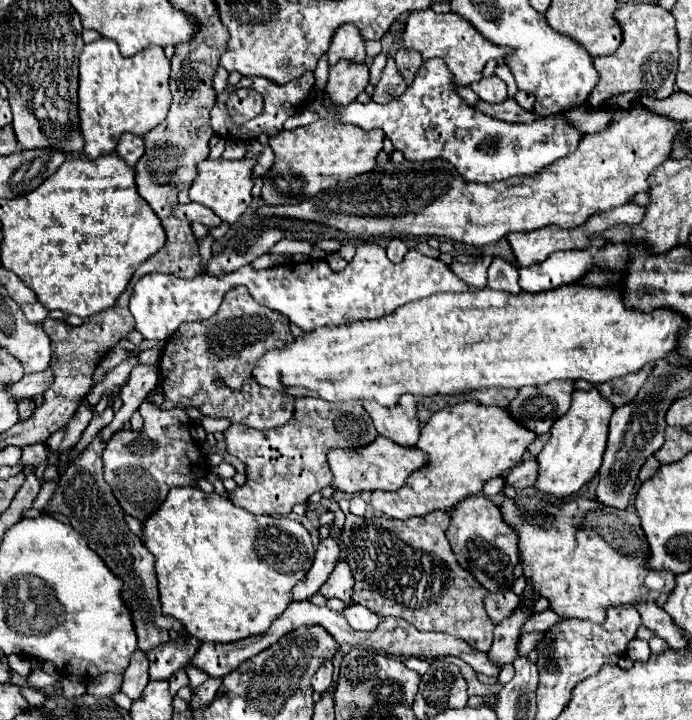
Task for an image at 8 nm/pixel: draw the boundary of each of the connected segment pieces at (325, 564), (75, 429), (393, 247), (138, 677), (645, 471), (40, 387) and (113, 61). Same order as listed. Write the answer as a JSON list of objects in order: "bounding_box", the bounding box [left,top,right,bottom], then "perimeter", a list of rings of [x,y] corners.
[{"bounding_box":[294,536,342,600],"perimeter":[[[330,536],[326,540],[320,540],[320,544],[316,546],[316,558],[314,558],[310,572],[306,574],[302,582],[294,586],[294,600],[306,600],[314,592],[318,592],[320,586],[328,580],[328,576],[336,568],[340,554],[342,554],[342,548],[336,538]]]},{"bounding_box":[48,398,92,452],"perimeter":[[[82,398],[82,408],[78,408],[74,418],[70,418],[70,424],[66,424],[62,430],[58,430],[58,432],[54,432],[54,436],[50,436],[50,440],[48,440],[50,450],[64,452],[64,450],[72,448],[80,440],[82,432],[90,424],[90,420],[92,420],[92,408],[86,402],[86,398]]]},{"bounding_box":[386,238,406,262],"perimeter":[[[394,238],[394,240],[390,240],[388,242],[388,246],[386,246],[386,252],[388,252],[388,258],[392,260],[392,262],[400,262],[402,258],[404,258],[404,254],[406,254],[406,244],[402,242],[402,240],[398,240],[398,238]]]},{"bounding_box":[122,650,150,700],"perimeter":[[[136,650],[134,656],[132,656],[132,660],[130,660],[130,666],[124,672],[122,692],[128,698],[138,700],[138,696],[142,696],[148,680],[150,678],[148,678],[148,660],[146,660],[146,654],[142,650]]]},{"bounding_box":[638,456,660,482],"perimeter":[[[650,456],[650,460],[640,468],[638,473],[638,479],[640,482],[644,482],[644,480],[648,480],[656,470],[658,470],[658,466],[660,466],[660,462],[654,458],[654,456]]]},{"bounding_box":[6,368,54,398],"perimeter":[[[48,368],[46,372],[40,372],[40,374],[26,374],[20,382],[12,384],[6,390],[18,398],[32,398],[36,394],[44,394],[52,382],[54,382],[54,372],[50,372]]]},{"bounding_box":[78,38,170,160],"perimeter":[[[100,38],[96,42],[84,44],[84,48],[80,52],[80,88],[78,88],[80,130],[82,130],[82,136],[86,142],[84,156],[88,160],[94,160],[98,156],[112,154],[120,134],[130,132],[136,136],[144,136],[150,128],[158,126],[166,118],[166,112],[170,106],[168,76],[170,76],[170,60],[164,56],[164,50],[160,46],[150,46],[130,58],[124,58],[118,52],[118,44],[114,40]]]}]

